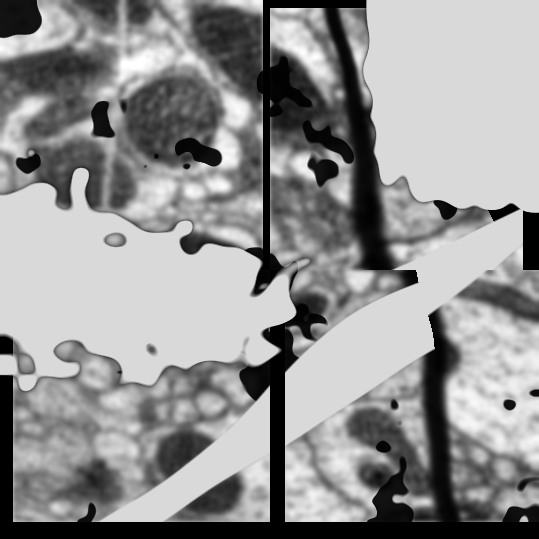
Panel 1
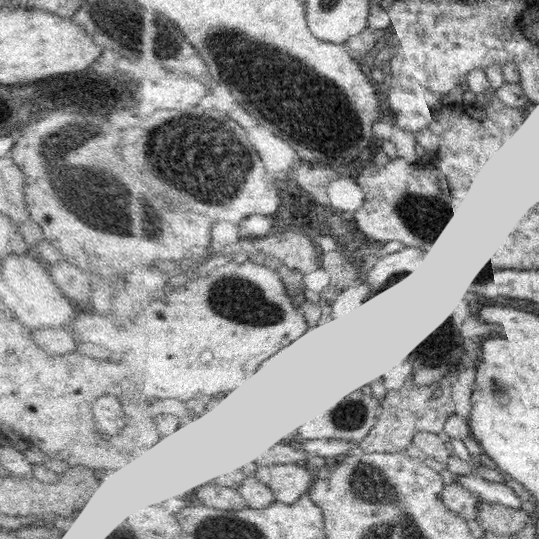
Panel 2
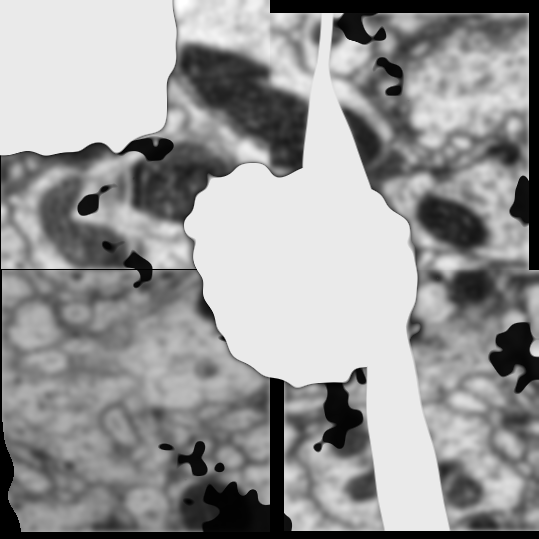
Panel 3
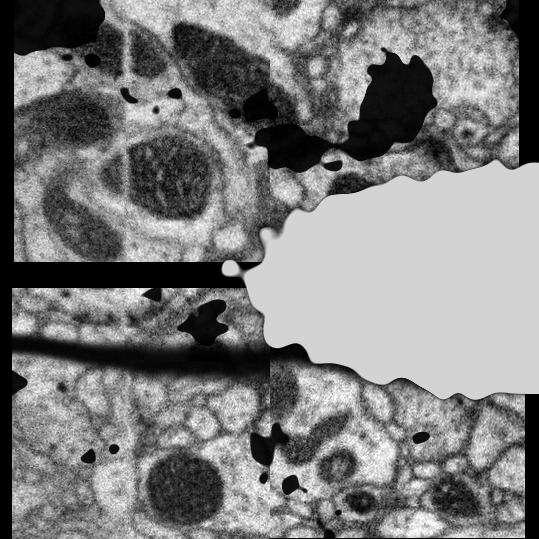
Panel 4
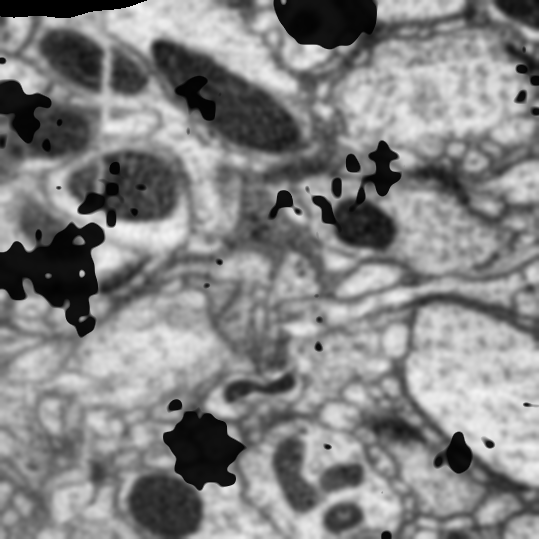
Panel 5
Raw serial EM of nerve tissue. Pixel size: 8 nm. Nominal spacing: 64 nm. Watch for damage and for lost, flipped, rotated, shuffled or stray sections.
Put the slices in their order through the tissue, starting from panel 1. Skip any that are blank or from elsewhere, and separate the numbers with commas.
1, 2, 3, 4, 5

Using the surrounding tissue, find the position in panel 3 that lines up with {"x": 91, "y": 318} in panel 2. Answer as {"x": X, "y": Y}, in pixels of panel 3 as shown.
{"x": 90, "y": 337}

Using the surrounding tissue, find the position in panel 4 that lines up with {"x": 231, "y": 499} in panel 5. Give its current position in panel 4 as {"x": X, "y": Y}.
{"x": 249, "y": 477}

